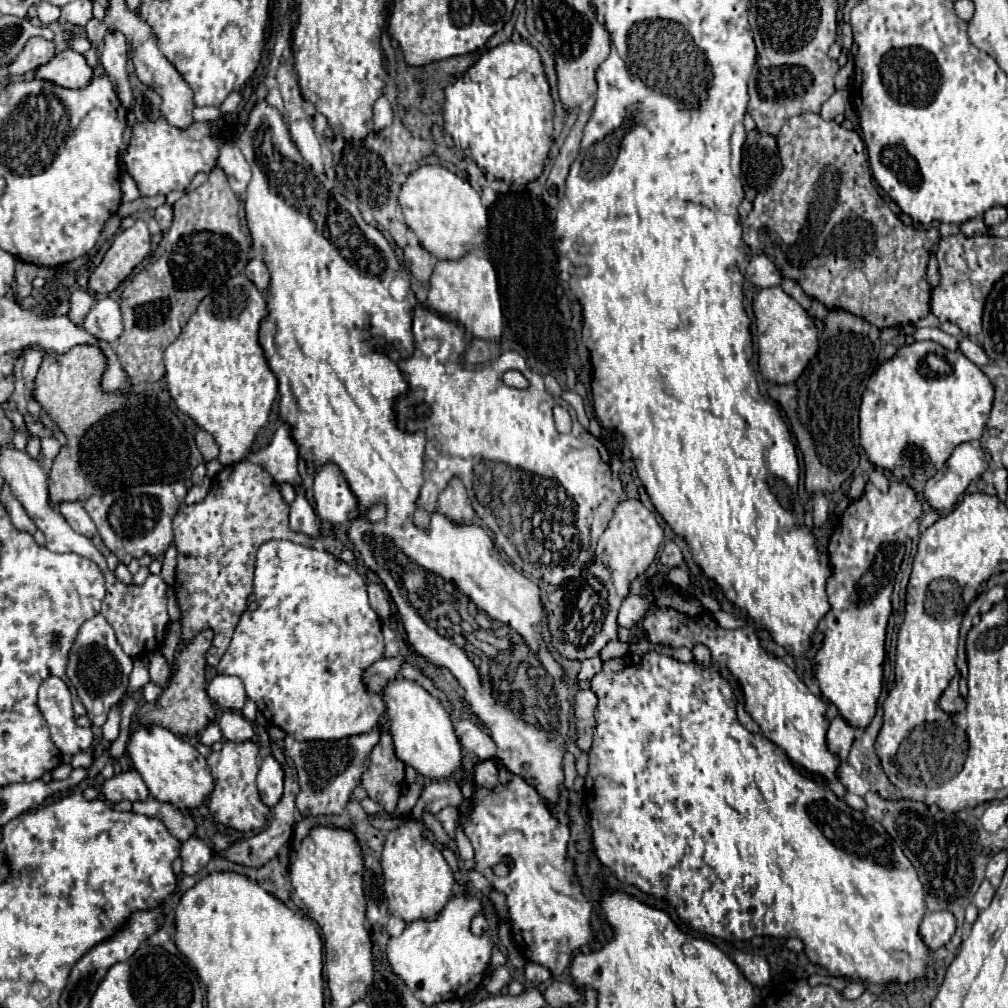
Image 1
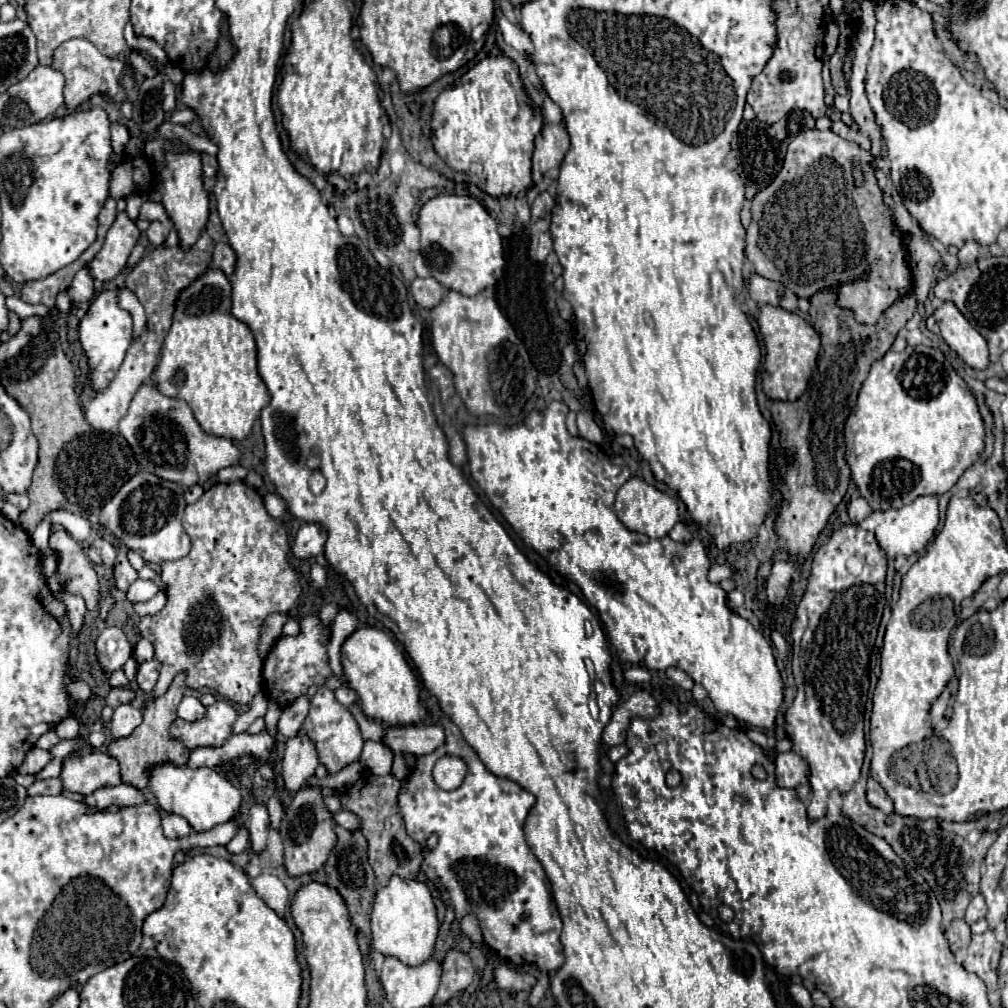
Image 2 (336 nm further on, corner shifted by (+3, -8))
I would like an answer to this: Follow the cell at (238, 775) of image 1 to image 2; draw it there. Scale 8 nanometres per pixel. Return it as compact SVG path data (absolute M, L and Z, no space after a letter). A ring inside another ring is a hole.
M240 828L238 834L226 844L226 848L228 848L228 852L240 854L240 852L244 852L244 850L248 848L248 842L250 842L250 838L248 838L248 830L246 830L246 828Z

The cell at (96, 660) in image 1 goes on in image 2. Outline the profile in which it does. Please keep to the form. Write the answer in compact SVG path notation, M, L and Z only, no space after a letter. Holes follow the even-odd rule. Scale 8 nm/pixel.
M108 626L96 638L96 656L98 664L104 672L112 674L114 670L122 670L126 660L132 656L132 646L128 644L124 632L116 626Z

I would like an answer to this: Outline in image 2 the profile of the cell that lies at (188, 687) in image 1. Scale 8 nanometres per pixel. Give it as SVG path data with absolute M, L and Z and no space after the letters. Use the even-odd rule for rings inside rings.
M180 672L174 682L170 684L170 688L158 696L150 706L144 708L144 720L142 724L128 736L128 738L122 738L122 740L114 740L110 746L108 746L108 752L120 762L120 774L122 774L122 780L126 784L132 784L140 790L146 788L146 768L150 764L158 764L162 760L170 760L178 766L184 766L190 758L190 748L186 748L178 738L174 738L170 734L170 726L174 724L176 720L176 708L184 696L184 690L186 690L186 672Z

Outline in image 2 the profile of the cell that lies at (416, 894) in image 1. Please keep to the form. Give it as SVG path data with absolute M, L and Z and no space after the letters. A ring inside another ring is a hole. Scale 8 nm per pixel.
M392 876L388 886L378 888L372 908L372 946L384 956L398 956L404 964L416 966L426 962L434 952L438 936L438 916L428 886L420 880Z

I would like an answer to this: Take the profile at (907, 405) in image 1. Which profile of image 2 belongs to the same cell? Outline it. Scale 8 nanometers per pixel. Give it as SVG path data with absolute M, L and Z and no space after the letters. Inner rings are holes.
M908 346L902 352L888 352L872 364L864 380L858 402L852 408L846 426L846 462L860 494L874 510L900 508L926 494L948 492L960 474L974 464L984 450L984 422L976 398L968 384L956 374L940 350L928 346Z

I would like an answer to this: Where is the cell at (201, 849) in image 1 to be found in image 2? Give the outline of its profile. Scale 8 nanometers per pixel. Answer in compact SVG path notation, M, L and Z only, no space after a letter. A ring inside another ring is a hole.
M168 814L162 820L162 828L164 828L166 838L184 838L192 832L190 824L182 816L176 816L176 814Z

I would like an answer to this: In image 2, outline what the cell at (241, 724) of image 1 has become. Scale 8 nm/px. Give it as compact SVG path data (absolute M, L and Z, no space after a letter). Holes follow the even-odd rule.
M184 696L180 706L178 706L178 718L186 720L186 722L196 722L202 720L206 716L206 708L202 706L202 702L196 696Z

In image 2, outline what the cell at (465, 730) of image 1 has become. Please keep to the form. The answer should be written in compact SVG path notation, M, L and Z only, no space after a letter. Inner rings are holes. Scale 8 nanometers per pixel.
M418 724L418 726L396 726L386 728L384 744L394 752L424 756L432 754L446 740L444 728L440 724Z

